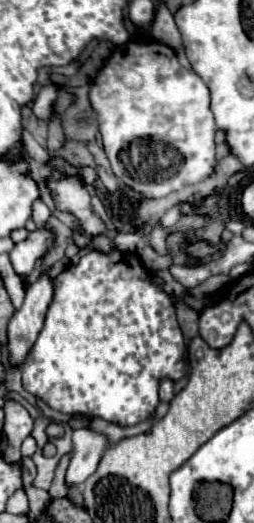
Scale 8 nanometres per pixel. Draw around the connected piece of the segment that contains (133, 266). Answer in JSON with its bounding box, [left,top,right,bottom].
[20,249,186,425]

